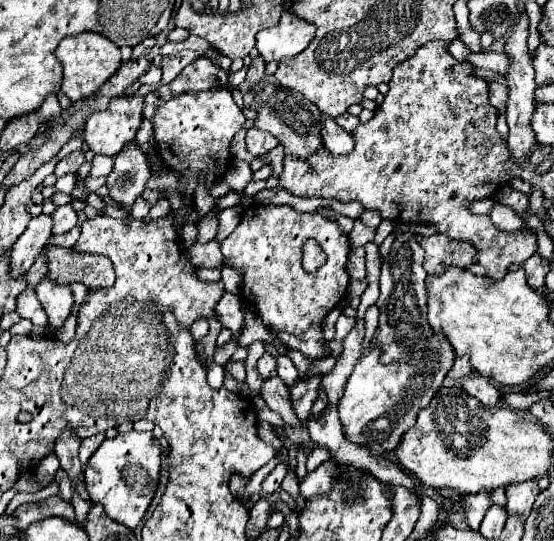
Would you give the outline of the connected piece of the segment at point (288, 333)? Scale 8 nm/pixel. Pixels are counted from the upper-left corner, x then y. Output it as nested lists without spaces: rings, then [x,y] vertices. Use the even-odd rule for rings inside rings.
[[[252,204],[244,210],[238,228],[222,242],[222,254],[228,260],[228,266],[238,268],[244,276],[242,298],[248,304],[252,304],[252,308],[256,310],[256,314],[260,316],[264,326],[270,328],[280,338],[280,342],[284,346],[302,352],[310,360],[318,360],[318,358],[328,356],[330,348],[326,346],[324,336],[322,336],[322,320],[332,308],[336,308],[344,300],[346,288],[350,282],[350,278],[346,274],[350,242],[334,218],[326,218],[322,214],[298,212],[292,206]],[[308,238],[316,240],[320,244],[320,248],[326,252],[324,266],[318,268],[314,274],[310,274],[302,268],[302,246]]]

